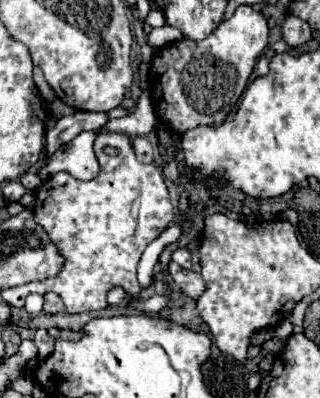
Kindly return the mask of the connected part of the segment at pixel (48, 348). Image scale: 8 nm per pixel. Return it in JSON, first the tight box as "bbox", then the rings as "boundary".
{"bbox":[35,328,55,360],"boundary":[[[39,328],[37,332],[35,332],[35,344],[37,344],[37,348],[39,348],[39,358],[41,360],[45,360],[53,350],[55,350],[55,338],[45,330],[45,328]]]}

